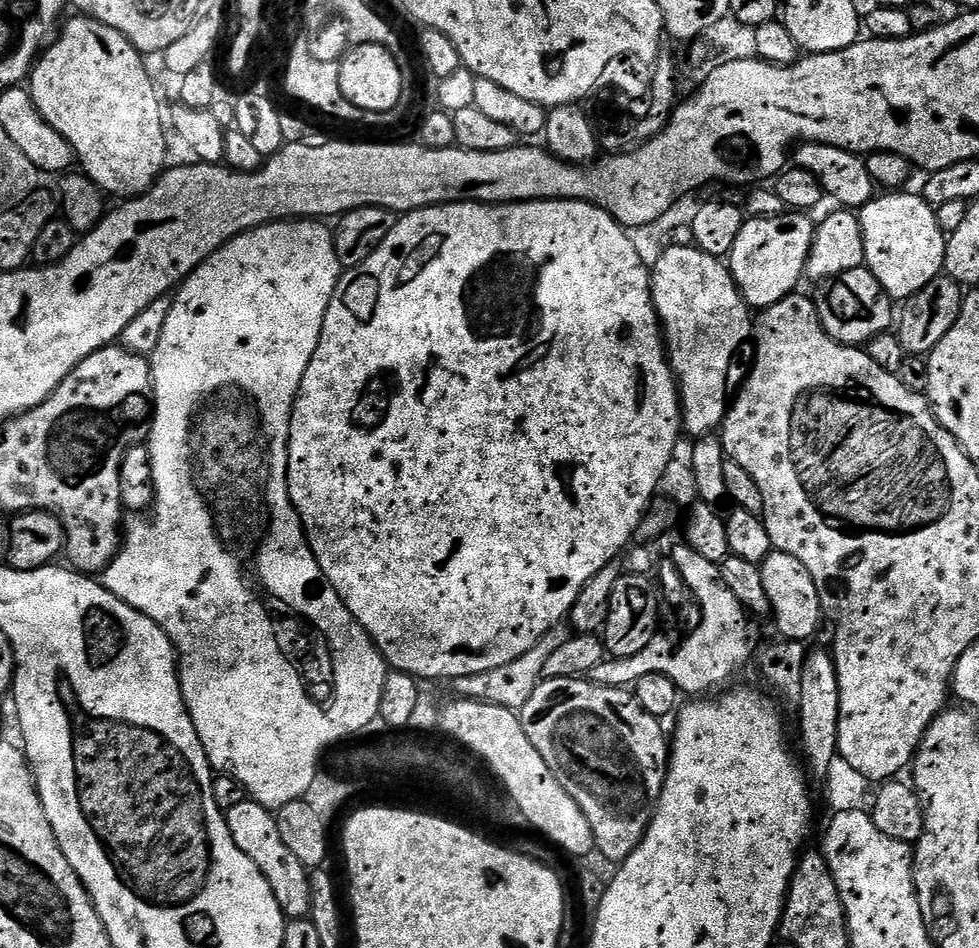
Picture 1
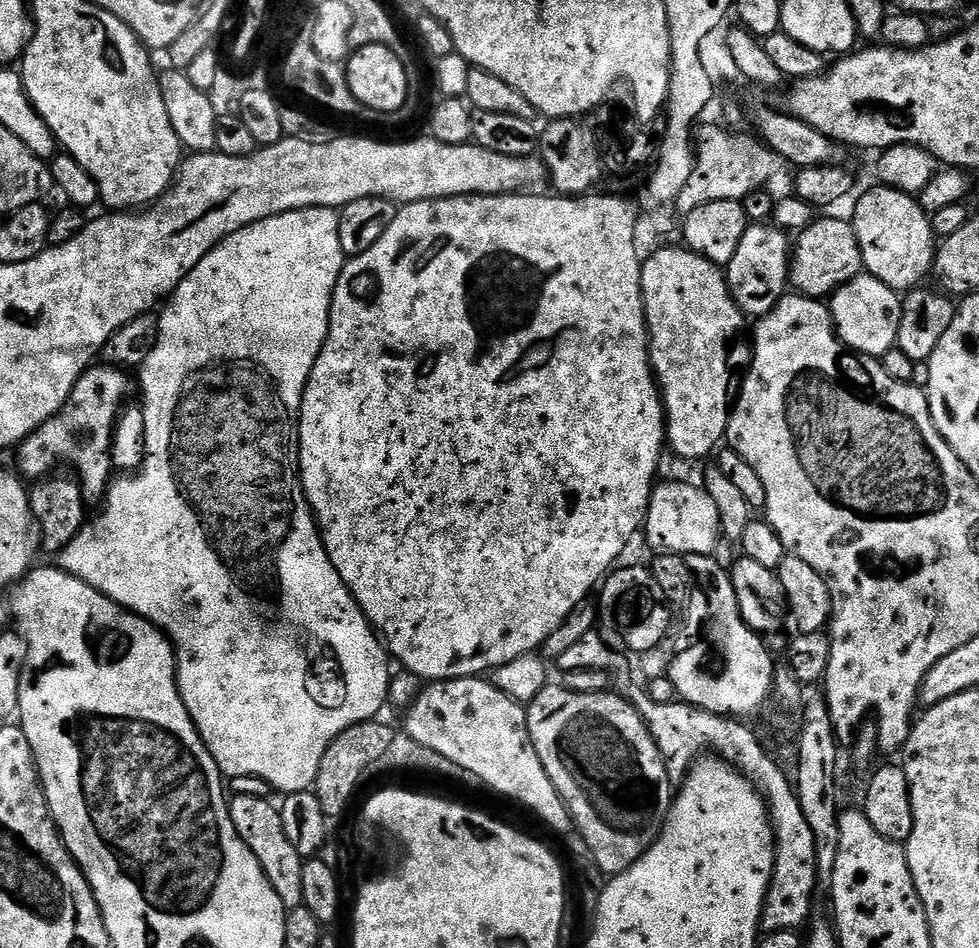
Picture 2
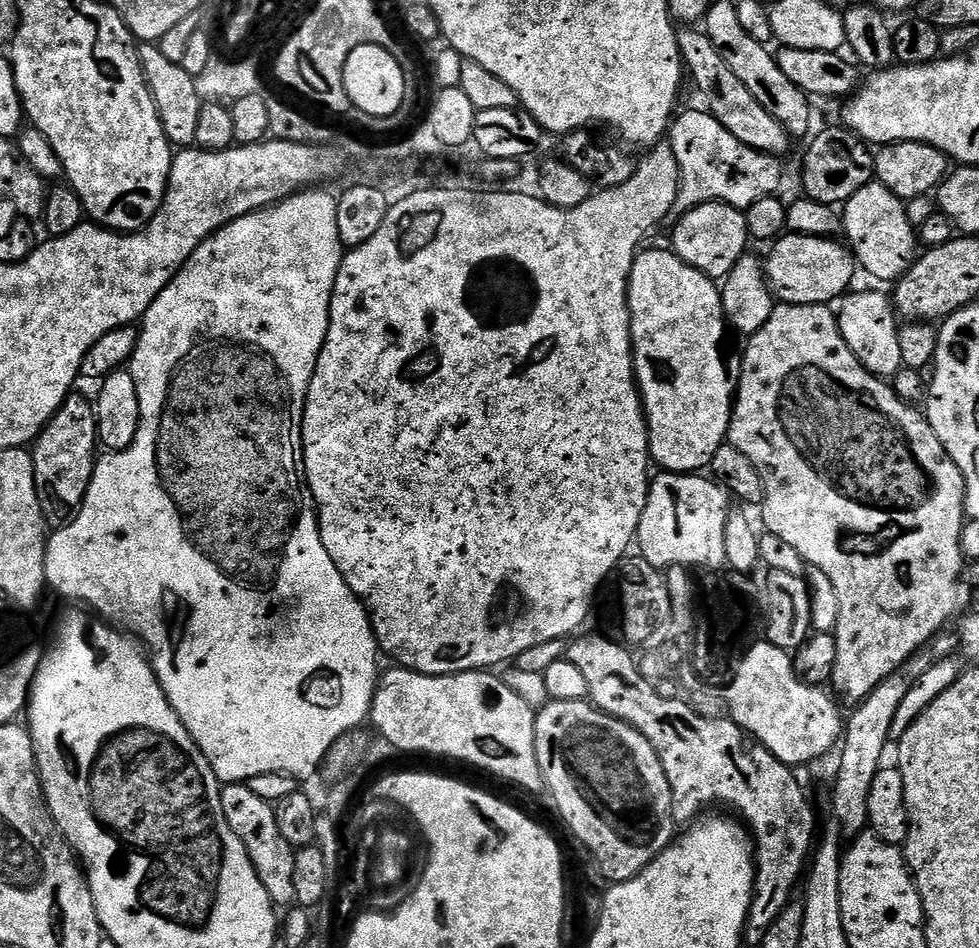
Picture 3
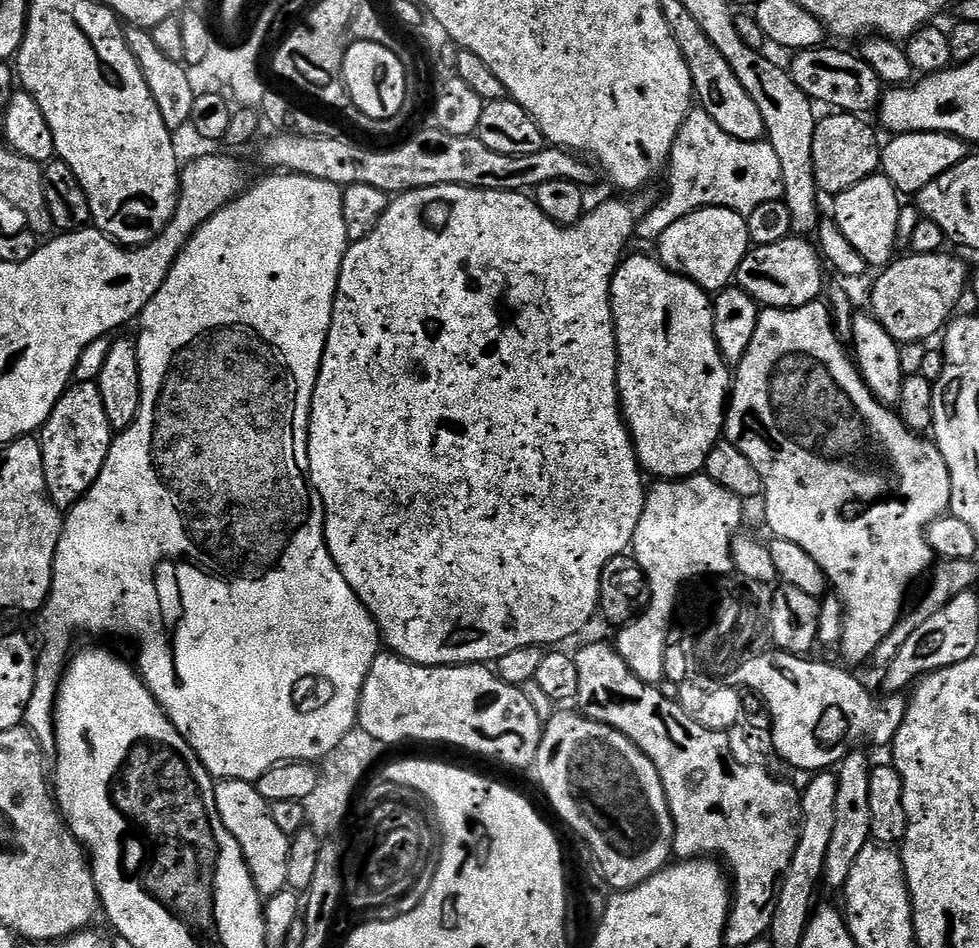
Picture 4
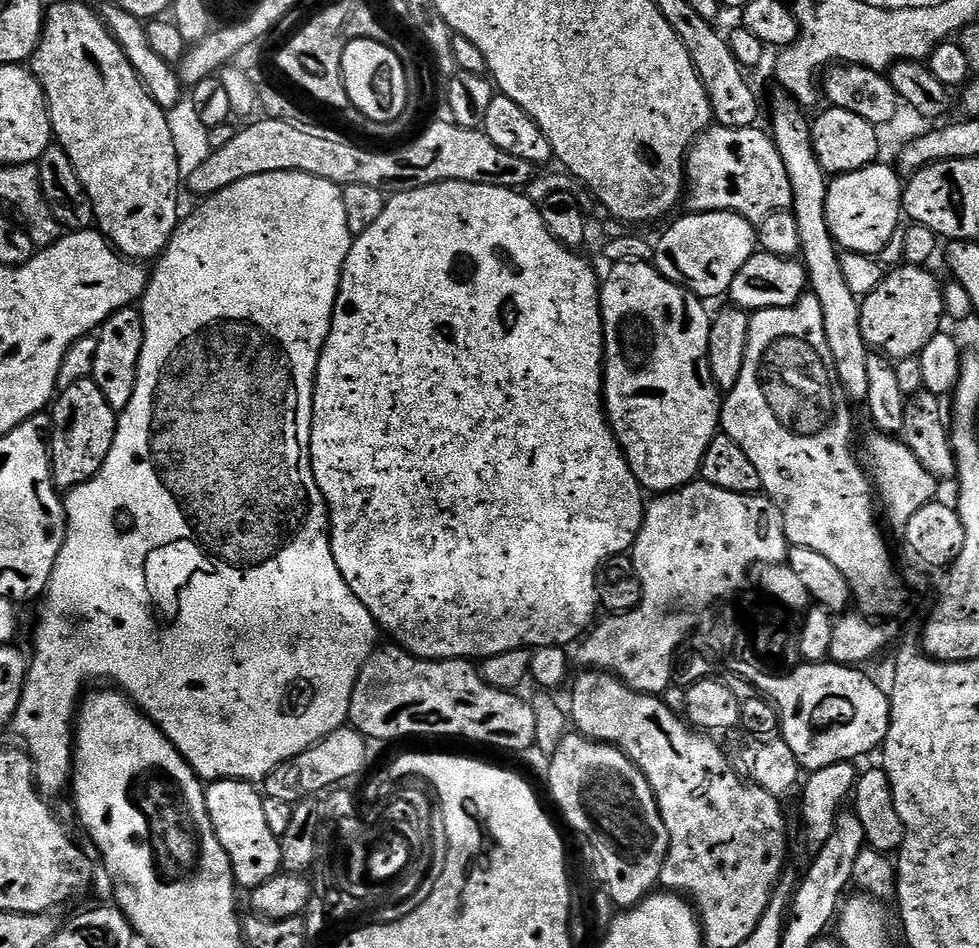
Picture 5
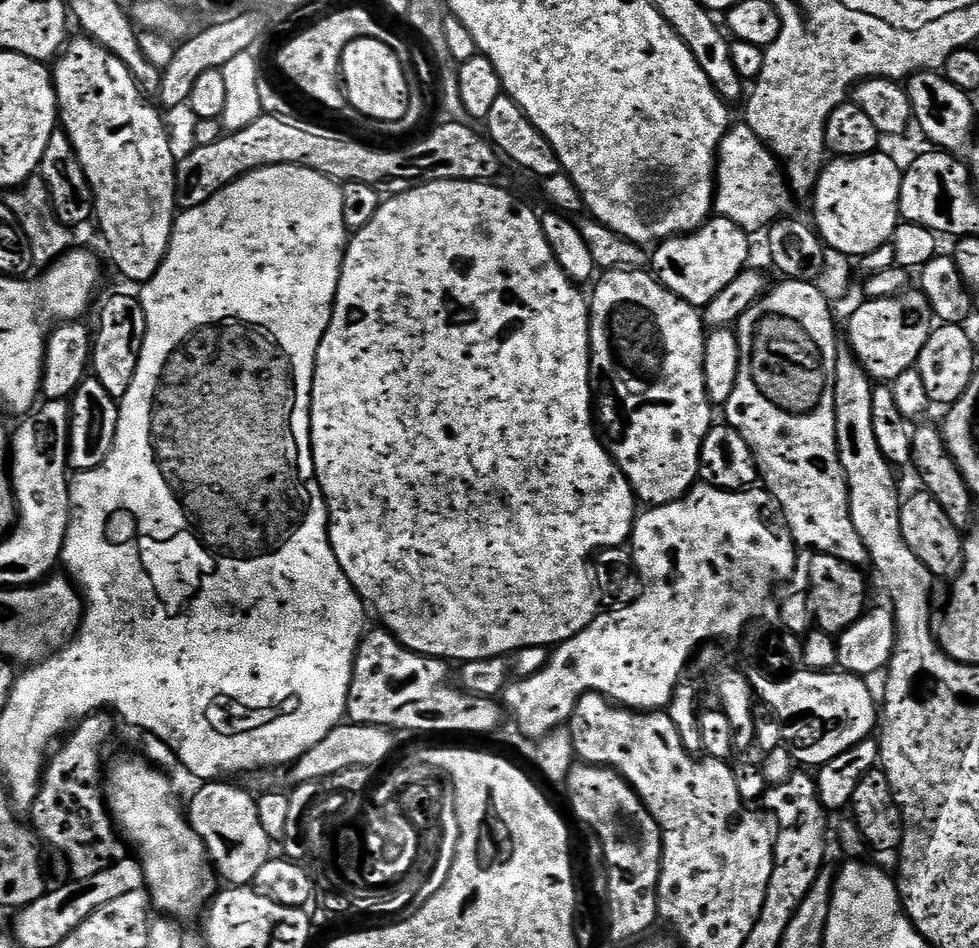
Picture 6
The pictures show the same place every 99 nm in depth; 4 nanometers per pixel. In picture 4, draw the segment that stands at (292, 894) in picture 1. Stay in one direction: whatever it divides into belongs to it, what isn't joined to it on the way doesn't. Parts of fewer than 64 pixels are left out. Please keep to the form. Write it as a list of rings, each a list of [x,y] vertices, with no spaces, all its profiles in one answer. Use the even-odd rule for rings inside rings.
[[[246,780],[219,781],[216,784],[216,805],[222,826],[226,826],[226,830],[234,834],[234,842],[242,846],[246,866],[261,897],[267,898],[285,891],[288,888],[286,869],[290,863],[292,842],[275,824],[272,806],[266,798],[262,798],[262,794],[258,794],[255,783]]]

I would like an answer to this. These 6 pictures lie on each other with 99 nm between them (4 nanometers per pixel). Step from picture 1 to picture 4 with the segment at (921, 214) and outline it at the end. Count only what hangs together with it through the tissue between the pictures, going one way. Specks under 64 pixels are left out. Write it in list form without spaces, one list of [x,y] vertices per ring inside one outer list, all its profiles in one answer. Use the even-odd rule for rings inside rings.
[[[877,174],[858,182],[858,186],[835,197],[833,204],[836,205],[833,206],[831,215],[836,221],[838,230],[846,234],[850,246],[854,246],[858,254],[862,254],[865,262],[870,266],[891,264],[898,252],[896,235],[898,234],[898,214],[902,207],[902,200],[896,187],[883,174]]]

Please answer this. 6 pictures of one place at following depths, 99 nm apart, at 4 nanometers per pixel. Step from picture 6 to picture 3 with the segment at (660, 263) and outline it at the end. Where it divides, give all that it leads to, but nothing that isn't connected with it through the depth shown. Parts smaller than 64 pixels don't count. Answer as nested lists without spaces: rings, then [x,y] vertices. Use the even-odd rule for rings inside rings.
[[[723,203],[699,205],[675,221],[672,232],[671,251],[682,262],[694,266],[711,280],[720,282],[734,270],[734,266],[749,251],[750,233],[748,217],[741,209]]]

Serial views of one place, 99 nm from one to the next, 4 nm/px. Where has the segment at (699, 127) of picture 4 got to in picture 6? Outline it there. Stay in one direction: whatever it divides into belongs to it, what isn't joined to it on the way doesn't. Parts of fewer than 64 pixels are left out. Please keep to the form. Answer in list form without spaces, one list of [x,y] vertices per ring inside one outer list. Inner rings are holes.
[[[739,122],[729,130],[717,152],[716,197],[713,200],[715,215],[734,222],[740,229],[755,235],[781,217],[795,213],[795,199],[776,156],[758,139],[746,122]]]

